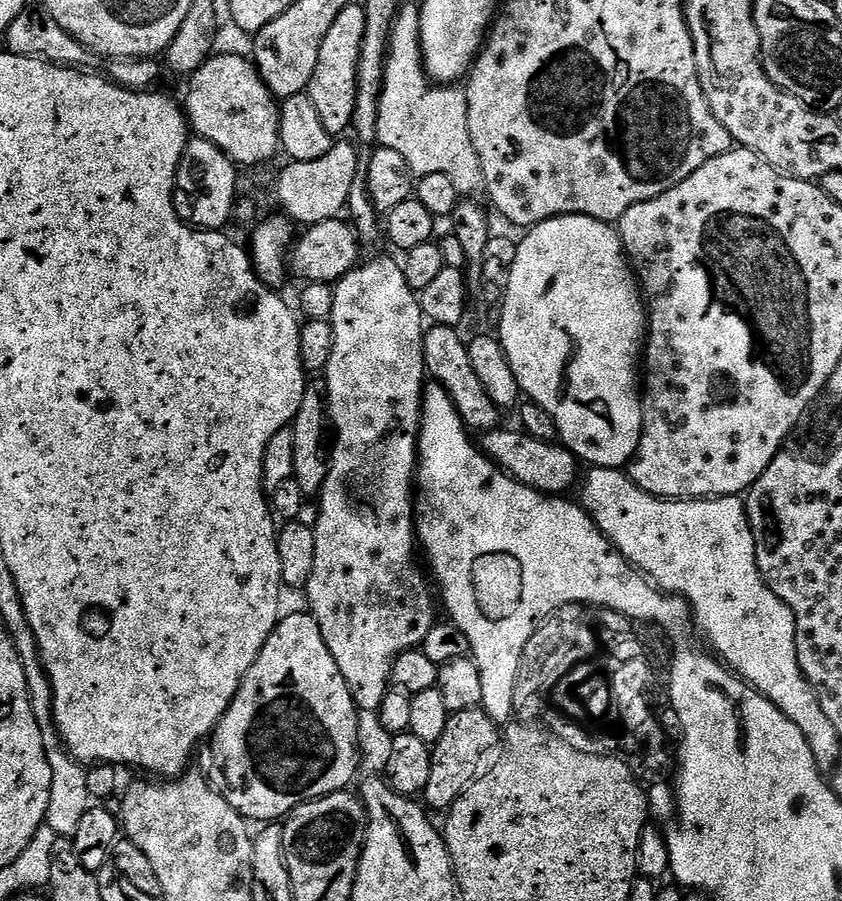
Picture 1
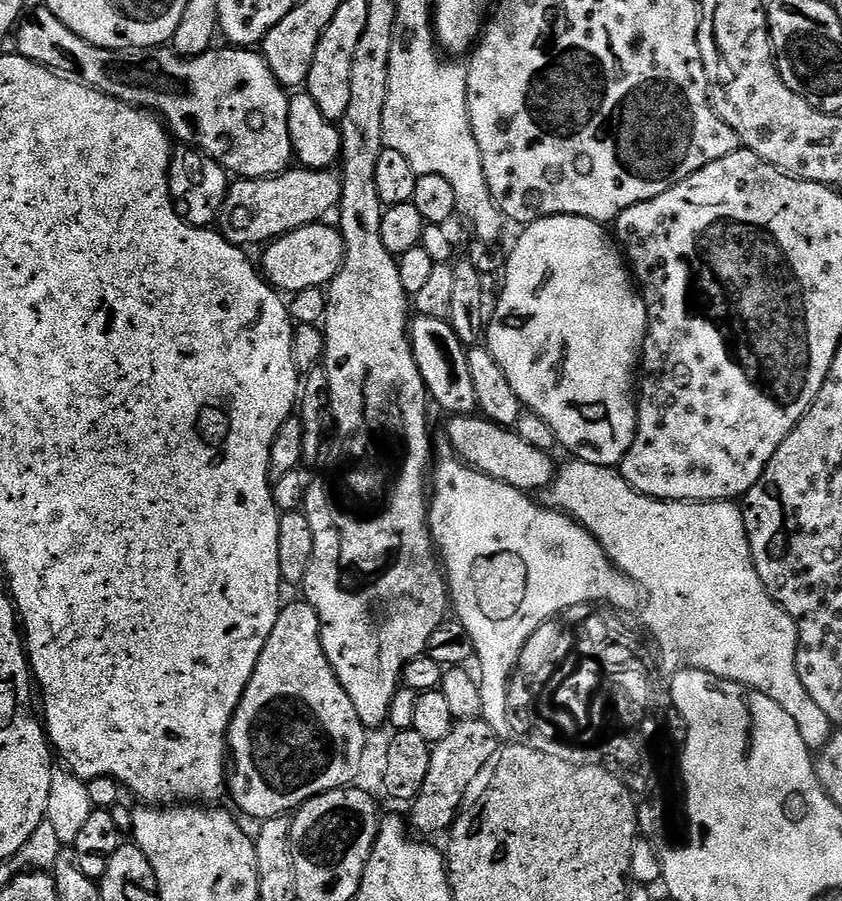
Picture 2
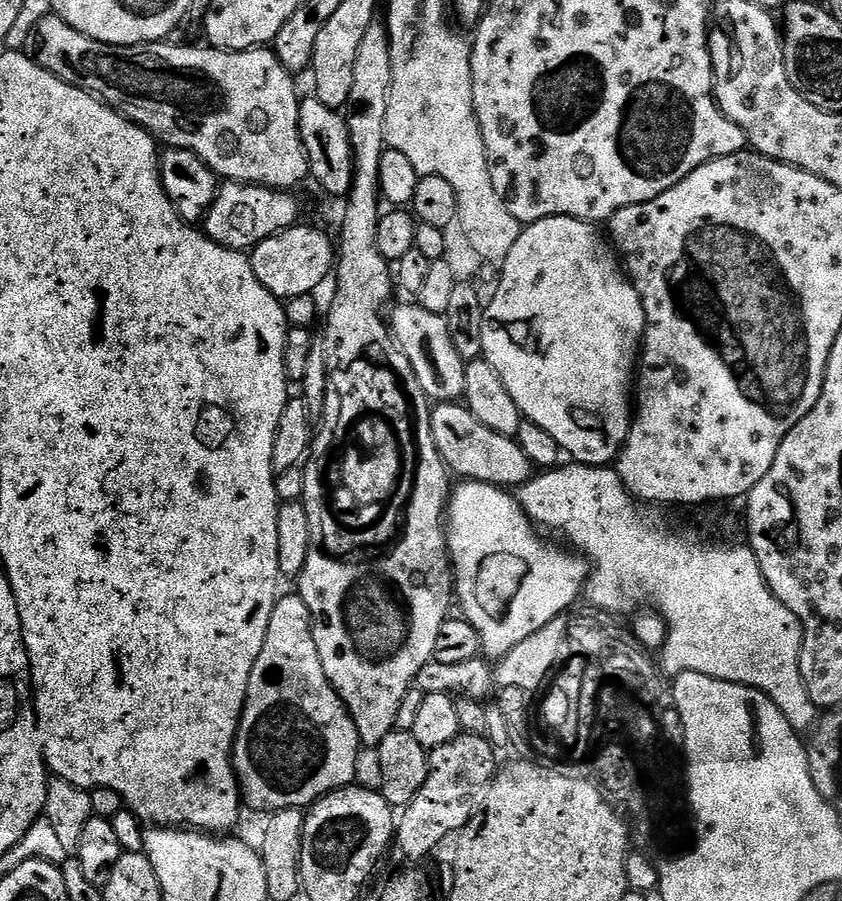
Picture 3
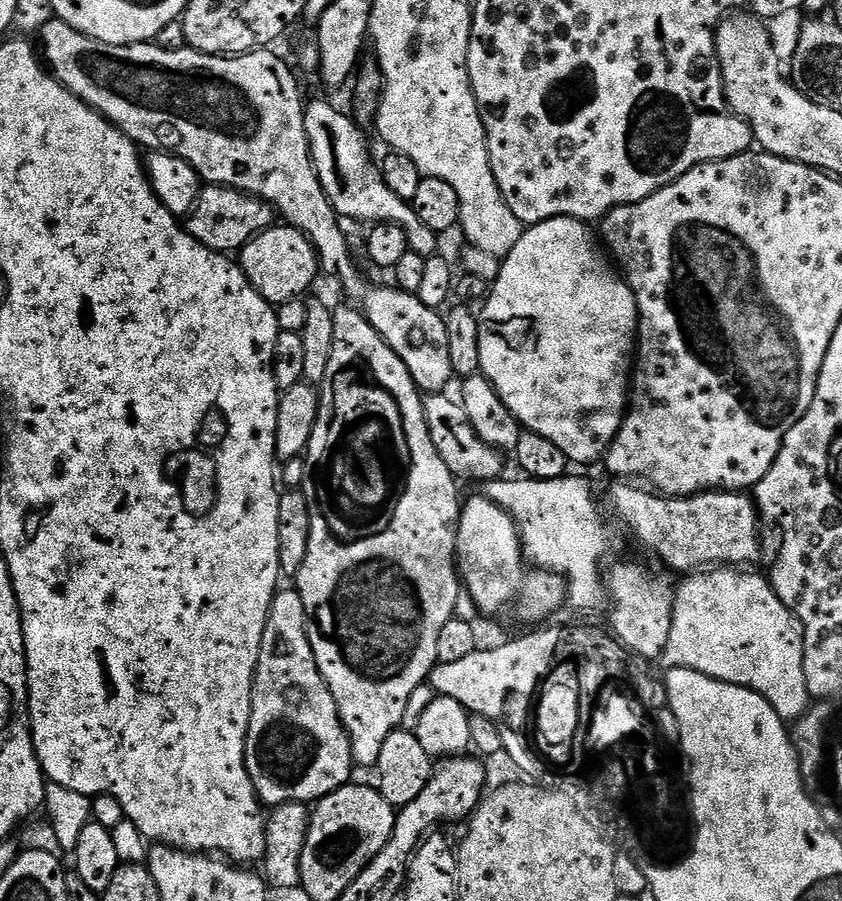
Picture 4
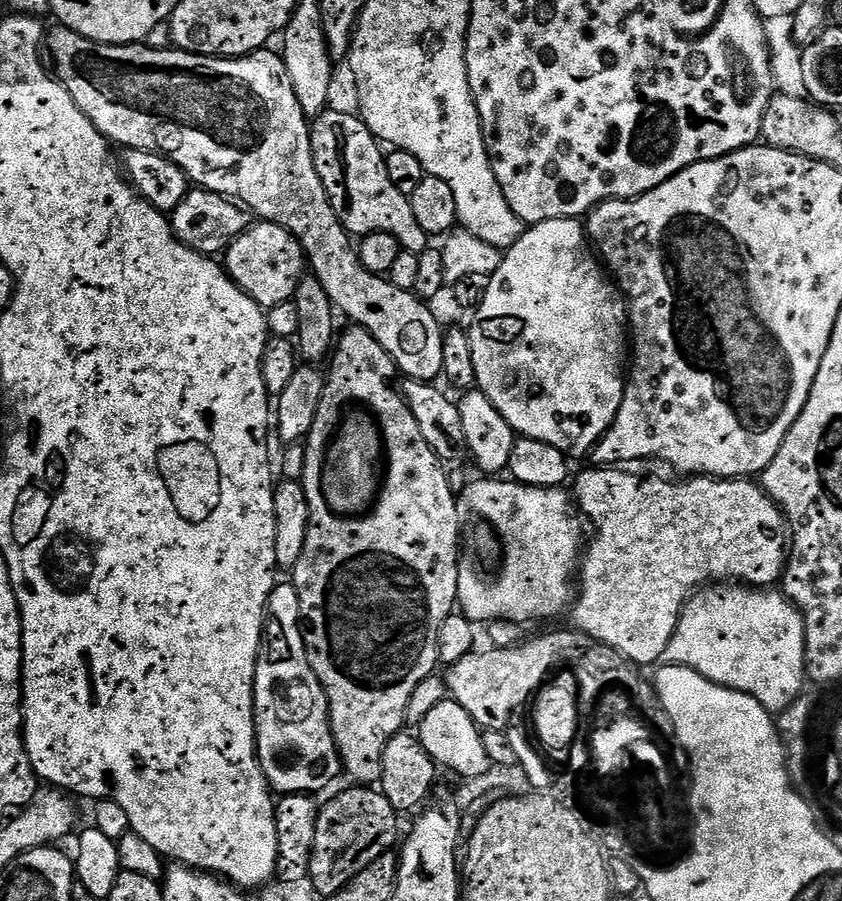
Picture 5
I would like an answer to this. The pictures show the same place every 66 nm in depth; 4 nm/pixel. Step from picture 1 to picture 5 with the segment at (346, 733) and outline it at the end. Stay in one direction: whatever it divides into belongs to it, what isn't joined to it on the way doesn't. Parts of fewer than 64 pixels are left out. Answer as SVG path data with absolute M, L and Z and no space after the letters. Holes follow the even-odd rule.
M290 582L277 583L268 599L264 638L256 663L256 757L273 793L320 794L342 776L340 752L328 719L328 695L312 669L300 622L300 599Z

